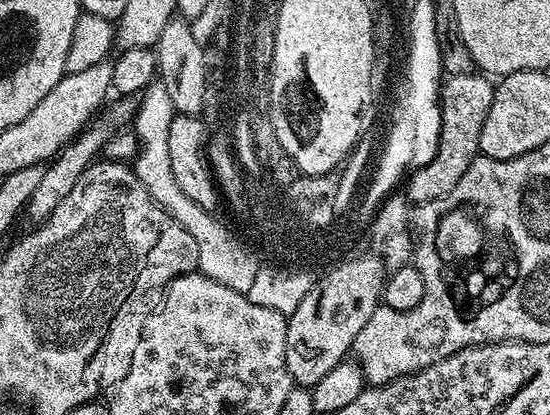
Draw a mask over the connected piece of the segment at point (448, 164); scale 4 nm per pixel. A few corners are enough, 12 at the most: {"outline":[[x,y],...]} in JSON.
{"outline":[[486,74],[447,75],[432,160],[410,172],[412,204],[445,197],[479,154],[493,105]]}

